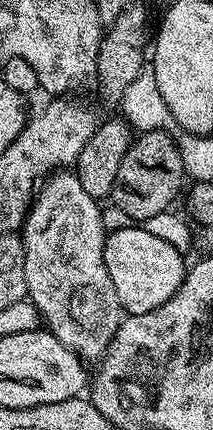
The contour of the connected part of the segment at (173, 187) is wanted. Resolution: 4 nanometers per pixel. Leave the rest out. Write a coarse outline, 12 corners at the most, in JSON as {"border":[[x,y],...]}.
{"border":[[147,129],[120,161],[112,202],[167,214],[187,179],[173,134]]}

